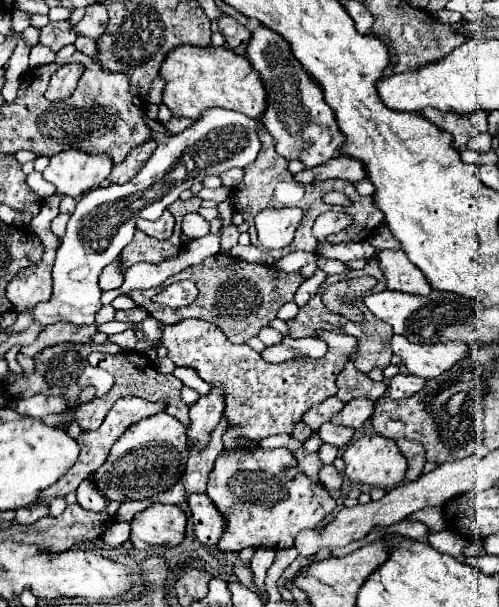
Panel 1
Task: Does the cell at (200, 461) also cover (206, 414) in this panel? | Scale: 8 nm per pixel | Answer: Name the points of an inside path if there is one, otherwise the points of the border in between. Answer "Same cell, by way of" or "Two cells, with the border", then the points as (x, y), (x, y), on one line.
Two cells, with the border (188, 441), (193, 443), (196, 451), (204, 450), (209, 445), (212, 433), (217, 429), (223, 417)

